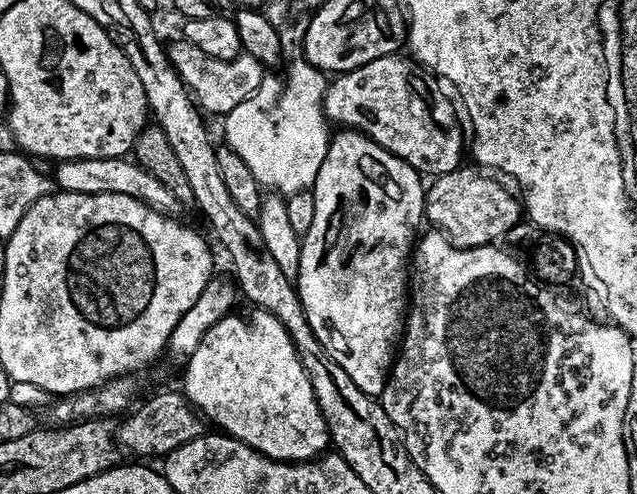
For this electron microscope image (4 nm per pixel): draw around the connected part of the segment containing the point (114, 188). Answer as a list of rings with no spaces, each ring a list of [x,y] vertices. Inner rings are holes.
[[[88,157],[58,162],[52,170],[54,185],[58,190],[84,192],[85,194],[120,194],[140,199],[163,214],[176,216],[181,213],[179,201],[168,192],[151,173],[128,158]]]

